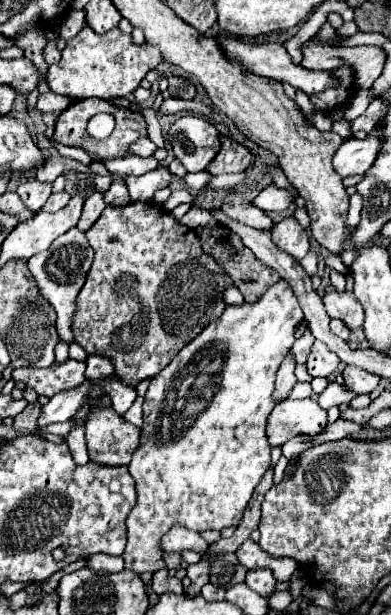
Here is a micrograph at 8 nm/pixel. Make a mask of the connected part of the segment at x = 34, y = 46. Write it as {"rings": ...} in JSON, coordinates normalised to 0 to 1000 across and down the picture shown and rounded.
{"rings":[[[107,42],[82,46],[82,49],[72,49],[72,52],[56,55],[56,59],[41,59],[41,75],[61,78],[61,91],[77,94],[92,111],[97,111],[97,117],[107,120],[107,130],[97,140],[105,153],[128,148],[118,133],[118,119],[125,106],[115,101],[113,94],[107,94],[107,85],[113,85],[113,75],[118,75],[118,72],[123,72],[123,62],[118,62]]]}

